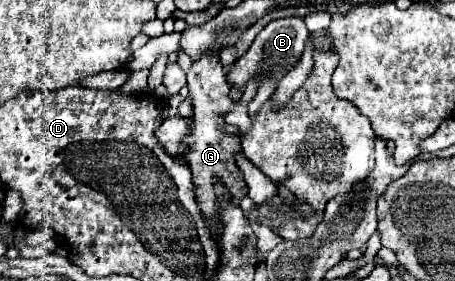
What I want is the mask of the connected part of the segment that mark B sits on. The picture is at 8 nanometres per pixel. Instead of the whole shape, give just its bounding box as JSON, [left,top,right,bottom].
[226,17,308,91]

